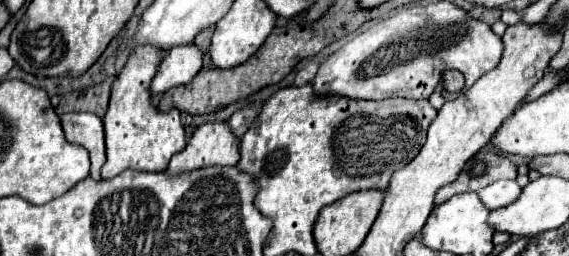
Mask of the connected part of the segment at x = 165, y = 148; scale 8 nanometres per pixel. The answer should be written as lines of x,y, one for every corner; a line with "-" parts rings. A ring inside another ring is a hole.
139,49
139,53
131,53
121,73
115,77
111,87
109,109
103,117
105,123
105,143
107,143
107,161
101,169
103,179
111,179
125,169
139,171
163,171
169,165
169,159
183,151
185,129
181,123
181,113
177,109
159,111
151,103
151,79
157,73
159,61
163,61
167,53
159,53
157,49

